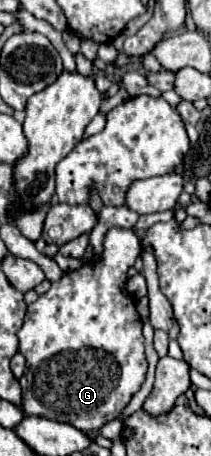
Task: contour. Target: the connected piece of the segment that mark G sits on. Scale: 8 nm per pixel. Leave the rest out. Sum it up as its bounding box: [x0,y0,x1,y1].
[18,228,148,432]

